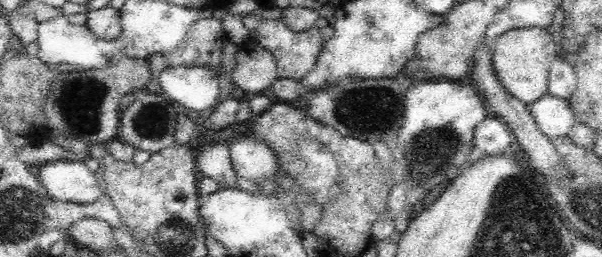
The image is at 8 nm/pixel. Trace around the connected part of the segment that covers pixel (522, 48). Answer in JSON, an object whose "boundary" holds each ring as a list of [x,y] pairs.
{"boundary":[[[511,28],[507,31],[491,42],[493,68],[506,91],[529,106],[547,93],[550,64],[560,53],[547,28]]]}

